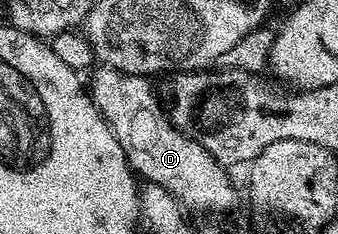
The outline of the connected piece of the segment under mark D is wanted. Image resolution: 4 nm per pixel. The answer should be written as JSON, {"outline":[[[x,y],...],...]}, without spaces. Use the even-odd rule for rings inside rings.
{"outline":[[[104,64],[98,65],[92,74],[93,83],[90,81],[87,89],[115,132],[134,175],[140,176],[145,182],[159,184],[190,211],[214,210],[217,214],[225,214],[236,204],[237,190],[225,171],[228,169],[217,162],[215,156],[203,148],[203,144],[188,138],[170,120],[158,91],[157,94],[153,91],[149,83],[152,81],[146,75],[125,74],[114,66]]]}

